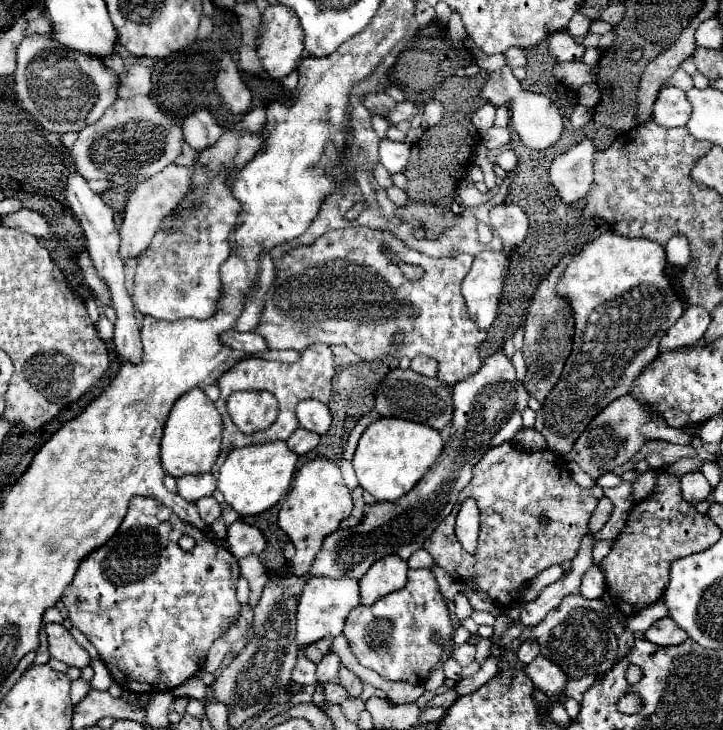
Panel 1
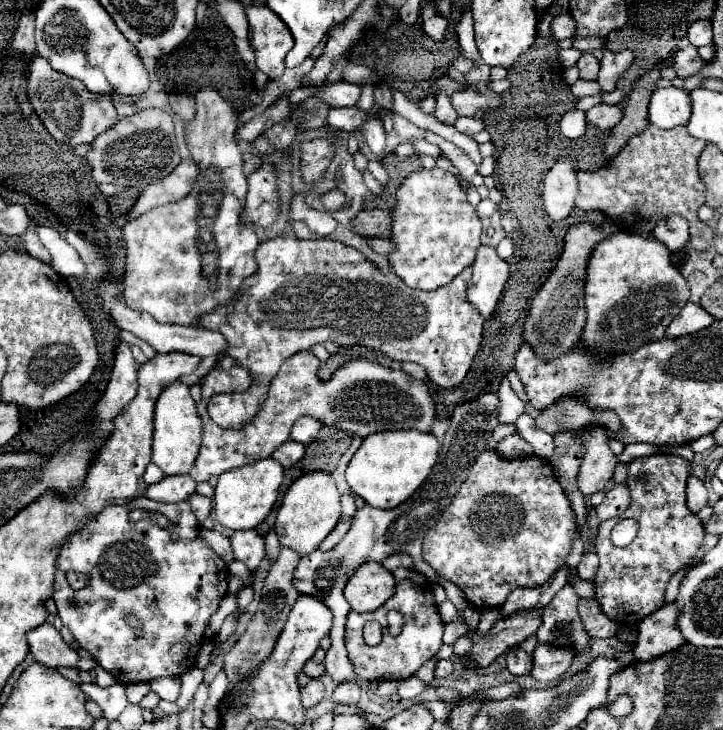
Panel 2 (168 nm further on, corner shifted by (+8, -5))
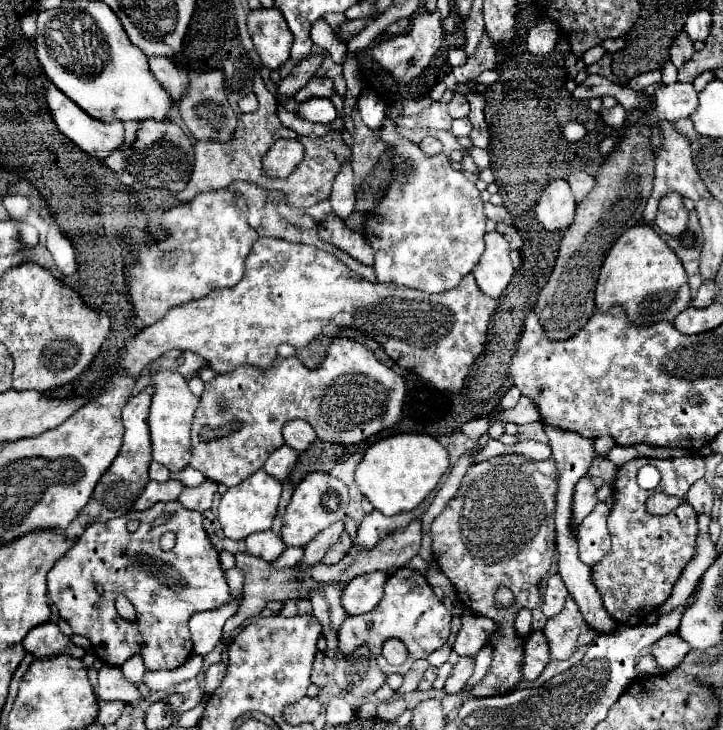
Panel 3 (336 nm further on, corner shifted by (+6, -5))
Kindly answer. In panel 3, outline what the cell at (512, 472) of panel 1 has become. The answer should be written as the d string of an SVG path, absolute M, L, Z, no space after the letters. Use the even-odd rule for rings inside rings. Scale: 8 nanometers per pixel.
M519 454L497 456L479 464L473 464L455 498L447 502L445 510L433 520L431 524L431 538L433 538L433 554L441 572L455 584L459 592L459 600L479 616L487 616L497 620L499 630L493 636L495 644L495 658L487 672L487 676L475 684L473 696L495 696L501 692L509 692L521 680L521 660L523 660L523 642L519 640L513 628L513 616L519 608L533 610L539 604L539 586L541 580L547 576L553 556L555 556L555 496L557 496L557 466L549 460L529 460ZM499 586L505 586L513 592L513 604L505 610L497 608L495 594Z

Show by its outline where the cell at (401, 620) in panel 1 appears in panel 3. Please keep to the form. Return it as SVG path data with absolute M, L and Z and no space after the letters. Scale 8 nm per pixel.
M399 568L389 576L389 580L385 584L385 596L373 612L367 612L361 616L349 616L341 624L341 628L339 628L339 654L353 656L359 648L365 646L371 652L371 656L377 660L377 664L385 676L407 674L413 664L391 666L381 656L383 638L403 640L409 650L409 660L419 660L419 658L427 658L431 652L441 648L449 638L449 630L451 630L451 612L433 594L425 576L417 570L411 570L411 568Z

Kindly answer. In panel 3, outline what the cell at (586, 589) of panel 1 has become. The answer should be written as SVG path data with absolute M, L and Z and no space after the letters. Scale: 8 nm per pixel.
M599 502L597 508L579 524L579 556L587 566L597 564L611 548L611 538L607 532L607 516L609 506Z

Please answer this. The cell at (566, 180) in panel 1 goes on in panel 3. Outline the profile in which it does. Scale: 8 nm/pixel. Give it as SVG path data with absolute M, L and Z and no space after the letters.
M557 178L551 180L539 194L535 202L535 216L545 230L557 232L565 230L573 222L575 206L577 202L573 198L569 182L565 178Z

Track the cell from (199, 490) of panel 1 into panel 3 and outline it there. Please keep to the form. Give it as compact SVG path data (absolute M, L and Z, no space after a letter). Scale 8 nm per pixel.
M167 480L167 482L149 482L143 490L143 494L139 496L139 500L135 502L137 510L145 510L155 502L169 502L169 500L177 500L181 490L183 490L183 482L179 480Z

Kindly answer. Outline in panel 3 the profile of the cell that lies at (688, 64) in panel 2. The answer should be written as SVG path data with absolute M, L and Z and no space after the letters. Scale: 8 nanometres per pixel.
M683 32L681 36L677 36L677 40L673 42L673 46L671 46L669 52L671 52L671 62L675 64L675 68L683 68L685 62L691 60L691 56L693 56L695 50L693 50L693 42Z

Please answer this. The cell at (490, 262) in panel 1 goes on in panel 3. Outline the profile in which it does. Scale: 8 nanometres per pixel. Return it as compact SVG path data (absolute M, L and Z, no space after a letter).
M487 232L485 252L473 268L479 290L489 298L499 298L505 292L513 272L515 268L509 258L509 242L499 232Z

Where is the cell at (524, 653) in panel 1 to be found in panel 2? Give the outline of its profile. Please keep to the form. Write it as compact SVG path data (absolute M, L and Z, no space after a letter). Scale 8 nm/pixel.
M529 636L527 640L523 640L523 644L515 644L515 648L509 648L505 654L507 660L507 670L513 676L525 676L531 672L533 666L533 650L535 650L537 638Z

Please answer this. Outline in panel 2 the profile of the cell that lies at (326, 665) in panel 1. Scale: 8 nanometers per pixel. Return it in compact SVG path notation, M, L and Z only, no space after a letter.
M311 680L305 688L301 688L301 700L303 700L303 706L305 708L313 708L321 702L323 698L323 684L321 680Z

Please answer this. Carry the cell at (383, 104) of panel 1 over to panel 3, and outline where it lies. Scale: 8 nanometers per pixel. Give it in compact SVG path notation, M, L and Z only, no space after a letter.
M313 76L309 80L309 84L305 84L305 88L301 88L297 92L297 102L305 102L311 98L331 98L335 94L335 84L329 78L317 78Z

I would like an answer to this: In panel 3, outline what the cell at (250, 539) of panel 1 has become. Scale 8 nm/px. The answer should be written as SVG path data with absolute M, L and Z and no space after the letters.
M265 530L265 532L257 532L257 534L247 536L245 546L251 556L259 556L265 562L275 560L285 550L285 544L281 542L281 538L273 530Z

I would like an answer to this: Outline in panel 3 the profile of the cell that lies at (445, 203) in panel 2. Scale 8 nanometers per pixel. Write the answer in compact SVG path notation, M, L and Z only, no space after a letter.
M385 120L379 136L389 142L395 150L393 156L393 182L385 192L383 200L369 212L365 236L375 250L375 274L379 282L395 282L407 288L433 292L445 292L459 284L459 280L473 270L483 254L483 236L487 216L483 212L481 192L475 188L477 176L471 172L455 170L449 164L449 158L443 154L427 156L419 150L417 144L403 140L395 134L395 122Z

